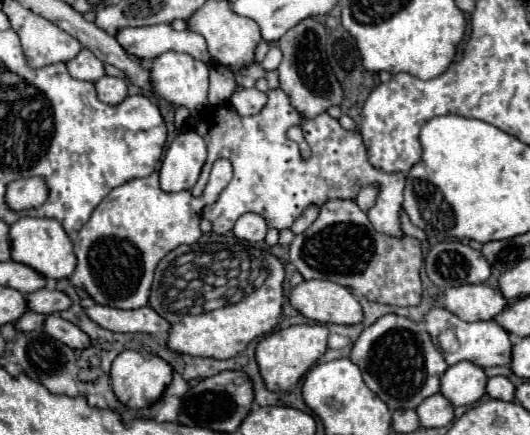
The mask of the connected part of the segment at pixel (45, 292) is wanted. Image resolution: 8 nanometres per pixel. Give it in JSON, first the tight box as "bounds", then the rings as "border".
{"bounds":[27,288,71,316],"border":[[[43,288],[43,290],[37,290],[37,292],[29,294],[27,304],[33,312],[49,316],[49,314],[57,314],[57,312],[67,310],[71,306],[71,298],[65,292]]]}

